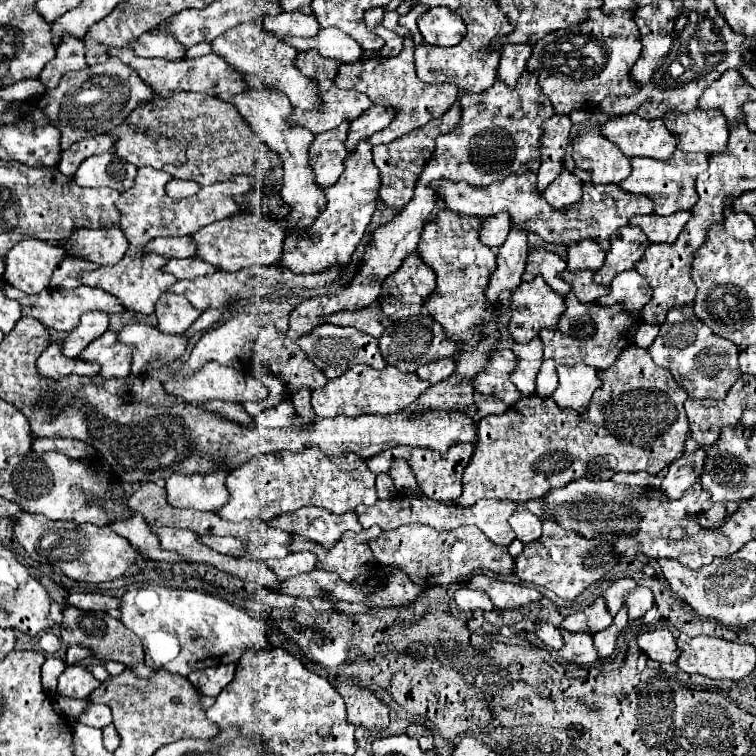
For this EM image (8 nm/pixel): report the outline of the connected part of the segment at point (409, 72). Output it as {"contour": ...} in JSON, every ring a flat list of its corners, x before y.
{"contour":[[404,37,404,49,398,57,376,57,376,59,360,59,356,63,344,63,336,75,340,89,356,89,364,91,374,105,386,105,396,107,396,119,382,131,374,133,370,137,370,143,390,143,406,133,410,133,416,127,426,125,430,119,442,117,456,101,458,101,458,87,454,83,442,83,442,85,428,85,418,79,416,67,414,67,414,41,412,37]]}

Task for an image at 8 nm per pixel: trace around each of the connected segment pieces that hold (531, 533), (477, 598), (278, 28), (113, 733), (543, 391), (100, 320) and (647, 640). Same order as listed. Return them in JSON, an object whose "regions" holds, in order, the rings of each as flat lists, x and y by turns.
{"regions":[[[528,509,516,511,516,515,512,515,512,519,510,519,510,527,514,529,516,539,520,539,522,543,536,541,542,535,542,521,540,521,540,517,530,513]],[[468,585,460,587,456,591,456,597,454,599,456,599,458,607,464,609,464,611,476,611,476,609,492,611,494,609,494,605,492,605,492,601,490,601,488,595,484,595,482,591,472,591]],[[300,11,294,13,278,13,278,15,264,15,264,25,268,31,276,33,278,39,284,35,298,35,298,37,314,37,320,31,320,25,314,15,304,15]],[[108,725,102,730,103,743,108,751,114,753,120,745,120,736,118,731,114,729,114,725]],[[554,359,545,360,536,379,536,394,540,397,550,397,558,386,556,362]],[[100,311,84,313,80,325,66,335,64,343,64,355,78,357,92,341,96,341,104,331,108,329,108,315]],[[658,629,652,633,644,633,638,637,638,647,658,663,674,663,680,657,680,649,676,647,676,637,668,629]]]}

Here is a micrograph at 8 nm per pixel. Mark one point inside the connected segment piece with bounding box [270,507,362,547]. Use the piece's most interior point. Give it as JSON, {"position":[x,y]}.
{"position":[319,525]}

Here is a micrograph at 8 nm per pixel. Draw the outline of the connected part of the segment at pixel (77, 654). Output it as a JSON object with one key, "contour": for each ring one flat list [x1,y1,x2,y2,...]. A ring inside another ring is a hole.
{"contour":[[70,645,68,653,66,653,66,663,74,665,74,663,84,661,88,657,92,657,92,651,88,647,84,647,84,645]]}

